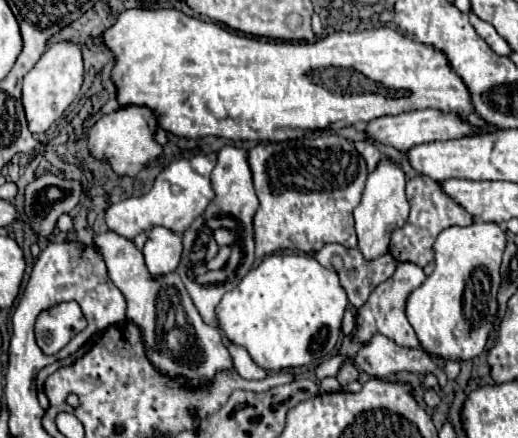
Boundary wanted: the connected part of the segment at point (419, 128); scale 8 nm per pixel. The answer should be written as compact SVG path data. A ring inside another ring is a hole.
M413 110L413 112L403 112L397 116L381 116L375 118L371 122L367 122L365 132L369 134L371 140L381 142L385 146L393 146L397 150L409 150L417 144L425 144L425 142L433 142L433 140L447 140L447 138L459 138L459 136L467 136L473 134L477 130L471 128L469 122L461 120L457 114L447 114L447 112L439 112L439 110Z

